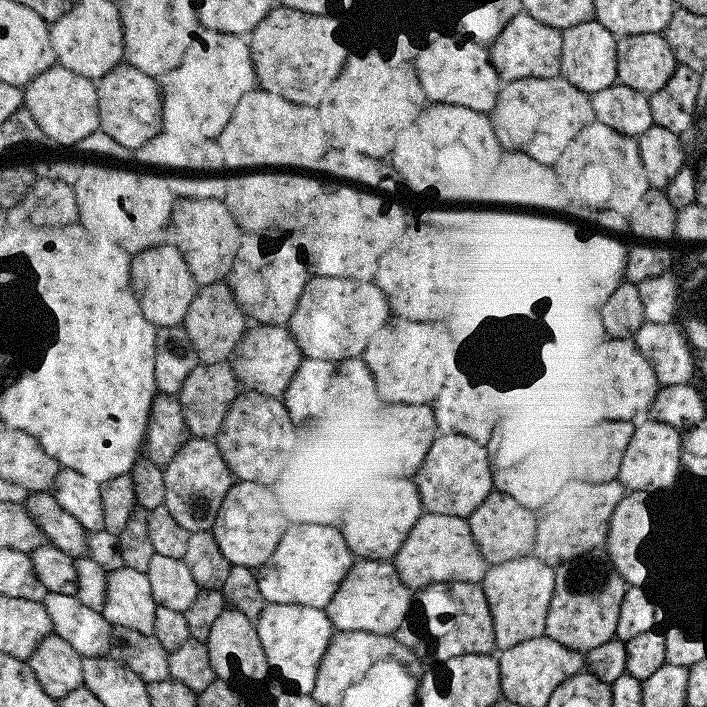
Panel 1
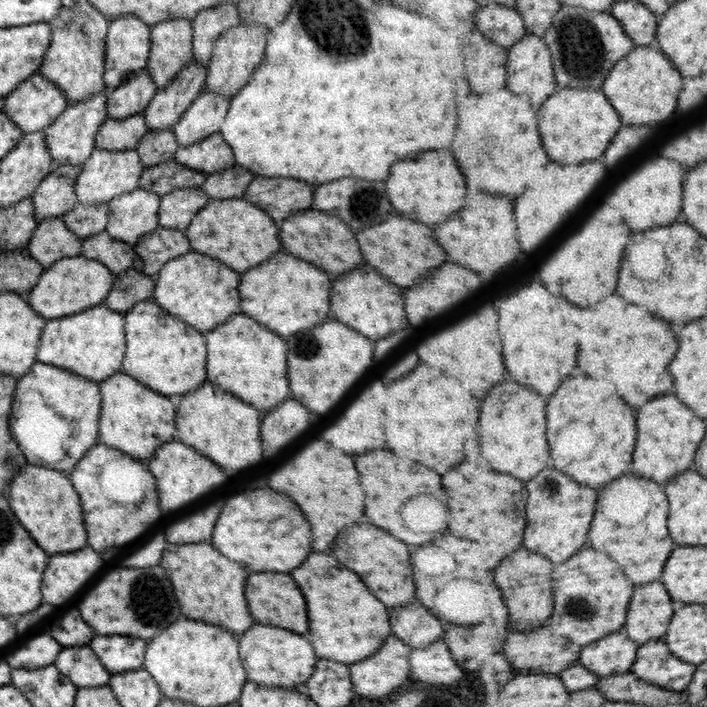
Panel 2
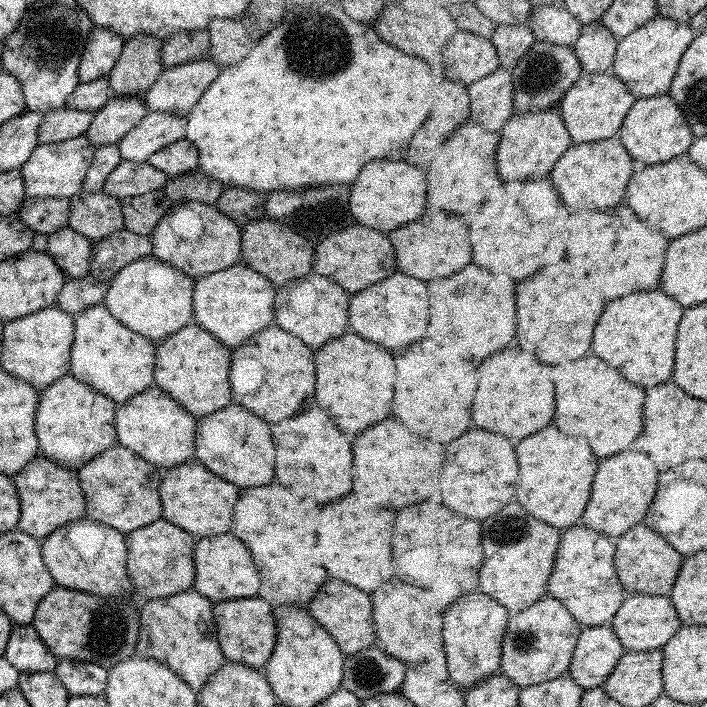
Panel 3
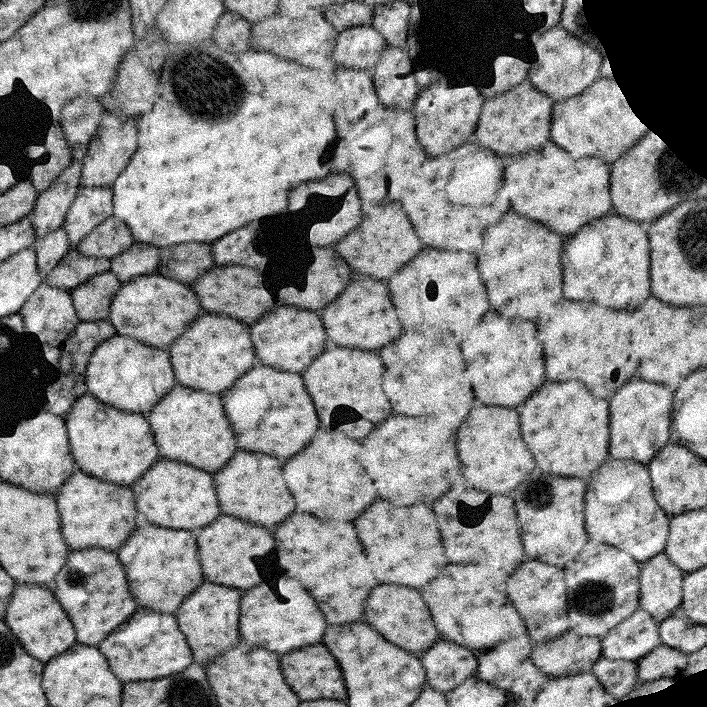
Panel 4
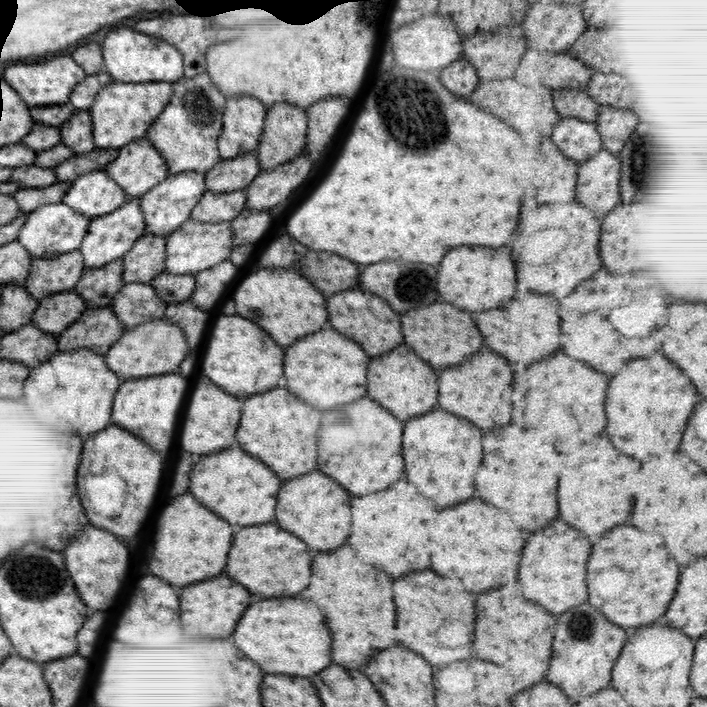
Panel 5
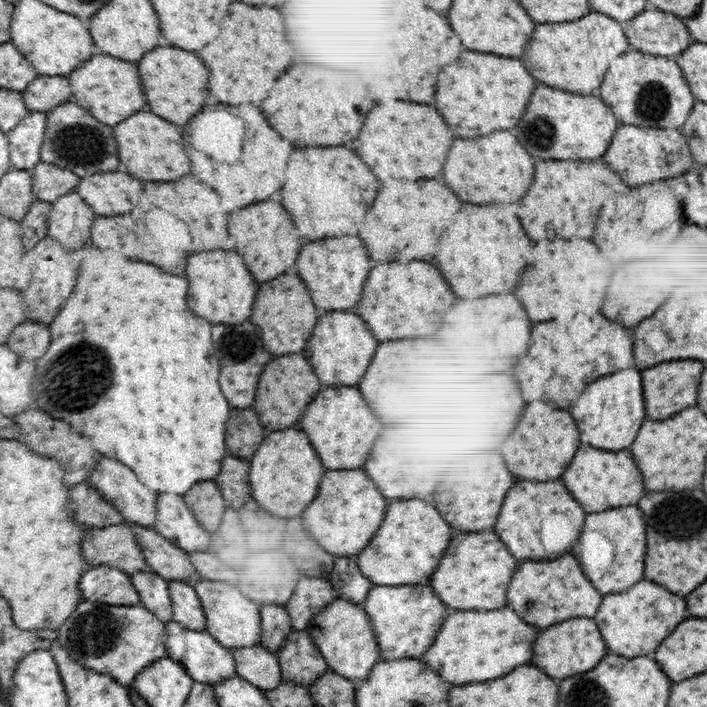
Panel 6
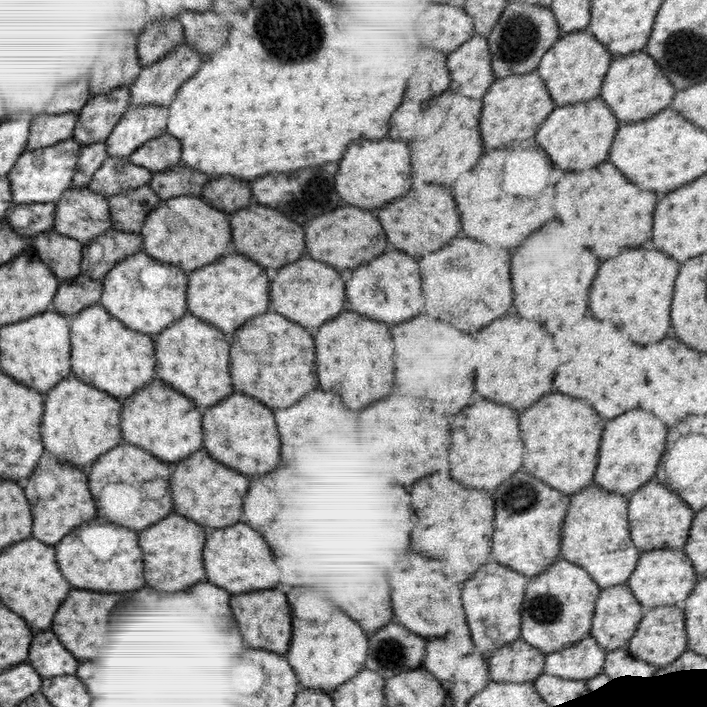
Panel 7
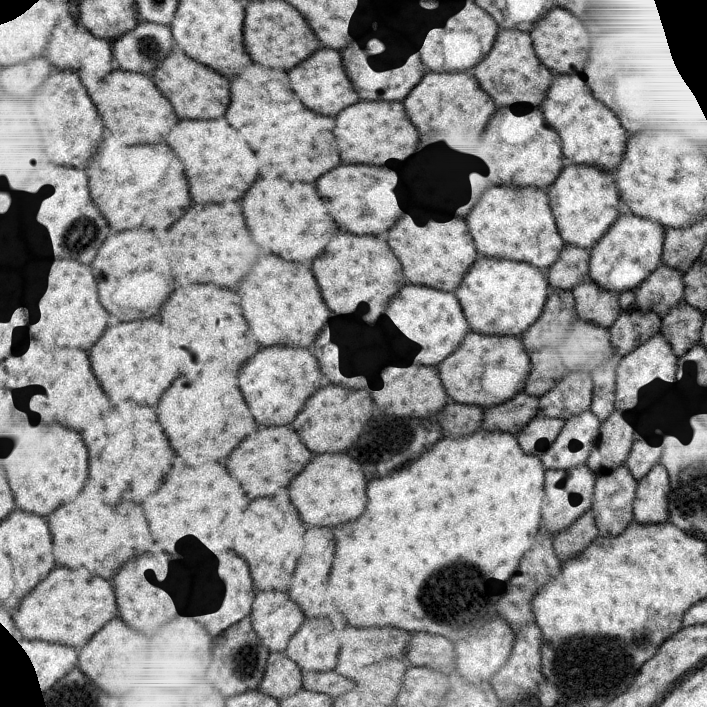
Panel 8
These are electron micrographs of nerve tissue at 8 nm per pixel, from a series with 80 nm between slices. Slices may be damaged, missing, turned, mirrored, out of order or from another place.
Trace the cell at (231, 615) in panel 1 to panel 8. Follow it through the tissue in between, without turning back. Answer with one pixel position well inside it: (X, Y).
(628, 252)

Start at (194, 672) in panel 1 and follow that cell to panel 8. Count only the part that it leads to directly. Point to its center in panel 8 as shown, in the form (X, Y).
(662, 289)

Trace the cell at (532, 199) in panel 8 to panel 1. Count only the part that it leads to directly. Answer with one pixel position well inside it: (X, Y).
(312, 563)

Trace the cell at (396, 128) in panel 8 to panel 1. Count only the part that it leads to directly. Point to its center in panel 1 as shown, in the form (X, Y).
(455, 479)

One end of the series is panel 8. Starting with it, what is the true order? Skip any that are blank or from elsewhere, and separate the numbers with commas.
8, 3, 7, 6, 4, 5, 2, 1

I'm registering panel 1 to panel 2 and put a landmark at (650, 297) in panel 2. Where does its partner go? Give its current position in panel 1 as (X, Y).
(324, 77)

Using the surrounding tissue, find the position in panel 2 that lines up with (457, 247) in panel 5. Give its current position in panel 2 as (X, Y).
(403, 159)

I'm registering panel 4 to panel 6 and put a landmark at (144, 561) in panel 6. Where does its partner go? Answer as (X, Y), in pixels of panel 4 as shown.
(41, 194)

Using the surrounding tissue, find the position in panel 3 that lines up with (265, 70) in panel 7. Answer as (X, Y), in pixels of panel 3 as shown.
(289, 80)

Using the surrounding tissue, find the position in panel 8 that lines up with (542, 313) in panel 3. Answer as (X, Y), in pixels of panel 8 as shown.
(142, 450)

